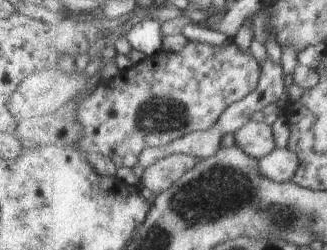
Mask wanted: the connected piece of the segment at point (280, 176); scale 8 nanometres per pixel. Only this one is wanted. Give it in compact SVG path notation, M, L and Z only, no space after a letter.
M288 147L274 149L259 160L260 173L273 181L292 181L300 169L299 155Z

